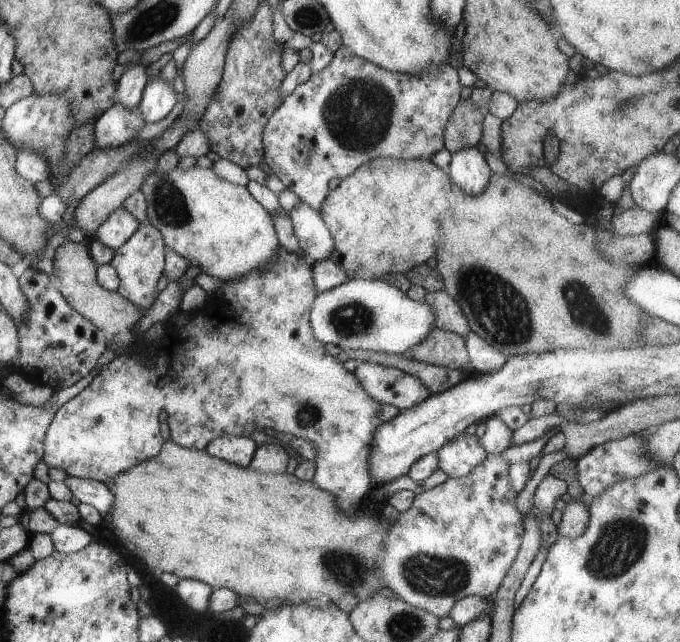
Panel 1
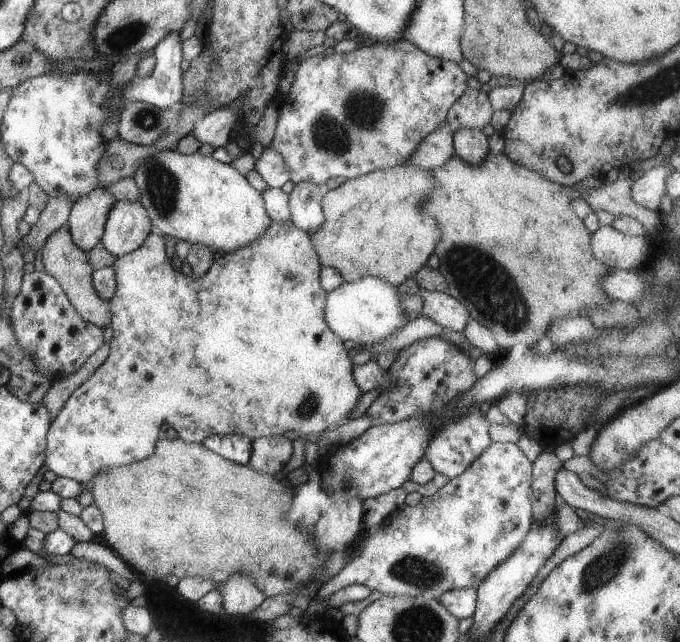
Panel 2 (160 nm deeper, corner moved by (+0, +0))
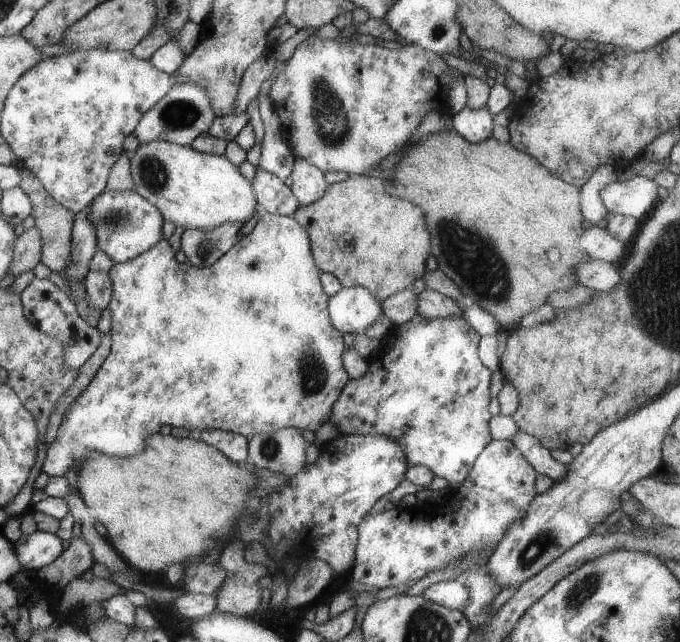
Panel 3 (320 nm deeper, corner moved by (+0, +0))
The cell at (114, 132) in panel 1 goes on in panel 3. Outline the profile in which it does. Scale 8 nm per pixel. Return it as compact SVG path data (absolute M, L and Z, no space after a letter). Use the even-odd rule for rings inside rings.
M175 82L170 92L142 115L132 133L140 143L168 141L177 145L189 145L198 136L210 134L210 126L215 118L206 91L203 91L196 82Z

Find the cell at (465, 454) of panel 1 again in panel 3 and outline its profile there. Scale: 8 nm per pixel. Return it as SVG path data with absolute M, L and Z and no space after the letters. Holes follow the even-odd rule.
M416 313L412 320L401 325L393 325L390 333L382 338L382 341L378 346L378 351L367 361L367 365L369 366L367 371L360 378L350 379L349 383L342 389L337 402L333 404L329 424L334 424L342 434L376 434L388 436L389 440L397 441L402 444L402 448L404 448L406 452L406 461L409 466L430 468L434 477L438 476L439 478L446 480L452 486L460 484L460 482L466 480L468 472L474 467L476 458L478 458L478 456L480 456L480 454L493 442L489 426L491 414L488 409L491 399L490 379L492 371L480 361L480 356L478 355L478 342L480 338L481 336L476 332L476 329L472 328L472 325L466 322L463 315L429 319Z

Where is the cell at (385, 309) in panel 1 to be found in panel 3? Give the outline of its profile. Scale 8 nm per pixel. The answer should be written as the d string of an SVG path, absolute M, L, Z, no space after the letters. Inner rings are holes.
M342 287L329 297L327 309L337 331L354 335L367 331L383 316L381 302L367 288Z

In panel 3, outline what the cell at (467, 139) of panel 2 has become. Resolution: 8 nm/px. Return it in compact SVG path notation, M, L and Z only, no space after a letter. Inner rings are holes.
M466 105L451 115L451 121L454 130L472 144L492 137L492 129L495 126L494 117L487 107L473 109Z

